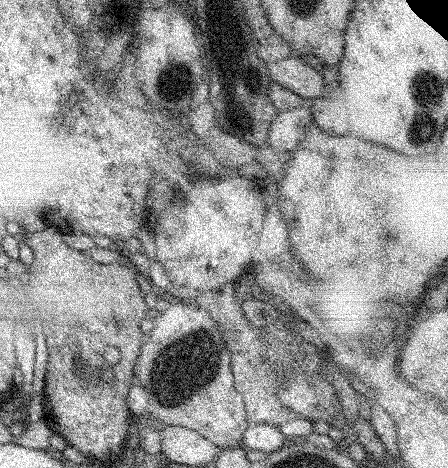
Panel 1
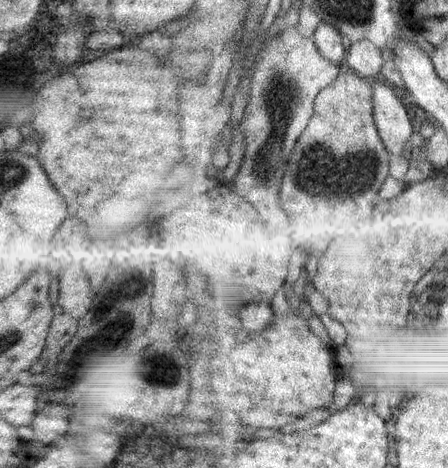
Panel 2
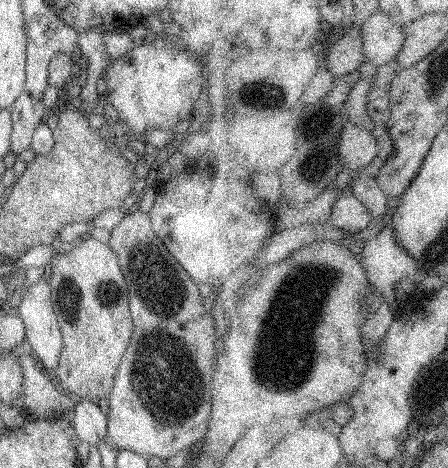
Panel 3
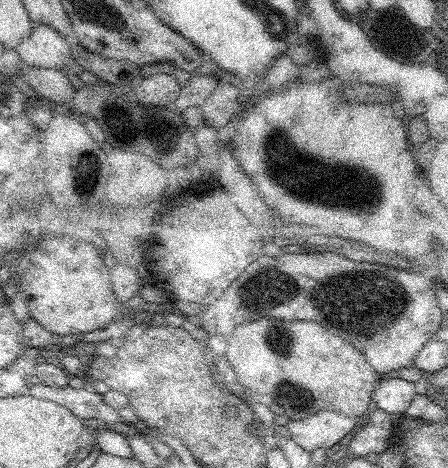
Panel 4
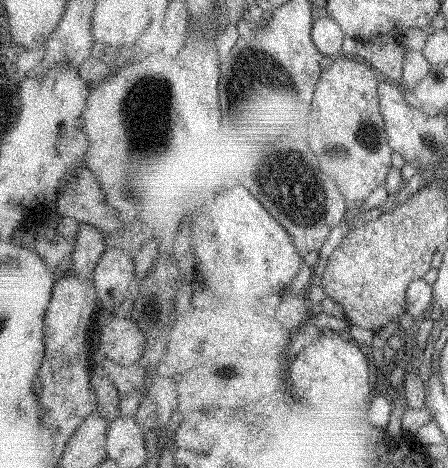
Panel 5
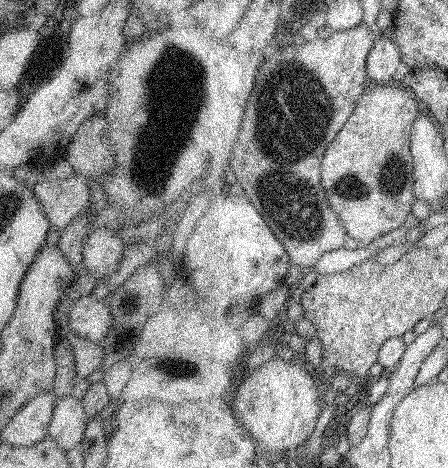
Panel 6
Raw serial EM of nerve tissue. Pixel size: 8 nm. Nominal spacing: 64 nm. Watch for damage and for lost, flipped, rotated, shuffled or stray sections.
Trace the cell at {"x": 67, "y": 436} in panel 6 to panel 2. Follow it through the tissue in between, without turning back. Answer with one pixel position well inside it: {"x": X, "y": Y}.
{"x": 17, "y": 402}

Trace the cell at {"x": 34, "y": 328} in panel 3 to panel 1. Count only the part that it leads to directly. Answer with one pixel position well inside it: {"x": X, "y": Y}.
{"x": 178, "y": 446}

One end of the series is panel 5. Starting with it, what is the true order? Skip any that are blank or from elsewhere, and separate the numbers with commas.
5, 6, 3, 4, 2, 1

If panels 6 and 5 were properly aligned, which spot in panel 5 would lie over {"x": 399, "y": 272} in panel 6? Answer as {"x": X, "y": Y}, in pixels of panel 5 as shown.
{"x": 396, "y": 216}

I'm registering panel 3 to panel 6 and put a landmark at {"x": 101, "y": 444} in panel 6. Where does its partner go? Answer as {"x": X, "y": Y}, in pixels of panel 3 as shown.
{"x": 330, "y": 14}

